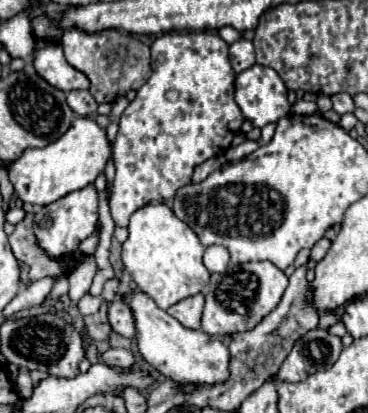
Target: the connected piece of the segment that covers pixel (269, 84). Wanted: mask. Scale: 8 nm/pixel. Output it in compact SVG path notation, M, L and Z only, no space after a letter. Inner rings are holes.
M252 65L236 75L234 101L254 127L276 123L290 113L288 89L272 67Z

